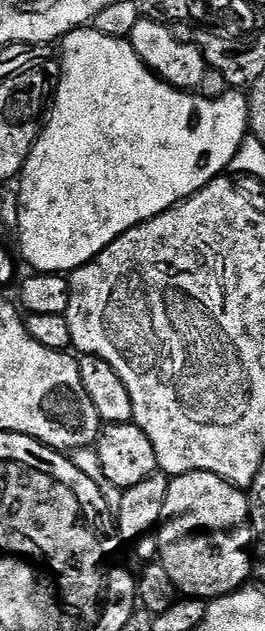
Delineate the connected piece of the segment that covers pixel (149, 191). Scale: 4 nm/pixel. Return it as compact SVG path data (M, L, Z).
M92 25L76 28L75 31L65 35L59 44L58 56L59 78L54 87L54 98L50 103L50 110L46 115L40 136L24 163L24 170L19 176L18 194L20 200L20 251L24 254L26 262L32 266L36 273L71 273L86 265L102 249L106 249L118 236L134 229L138 224L145 223L147 219L158 217L164 211L176 206L184 199L189 199L198 193L210 181L221 178L229 170L233 156L249 134L248 96L236 89L225 90L225 95L217 99L207 99L200 93L189 93L172 87L159 79L145 63L140 60L138 53L134 53L131 42L127 38L107 36L96 30Z

